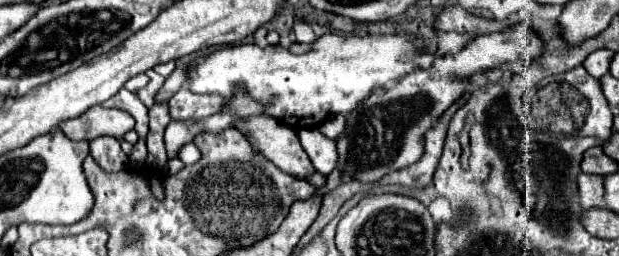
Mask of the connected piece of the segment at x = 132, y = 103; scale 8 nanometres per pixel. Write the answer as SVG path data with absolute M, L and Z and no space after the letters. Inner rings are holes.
M121 88L121 92L117 92L117 96L111 96L109 100L105 100L103 106L129 112L135 118L135 131L137 131L139 138L146 139L149 131L148 110L133 92Z

